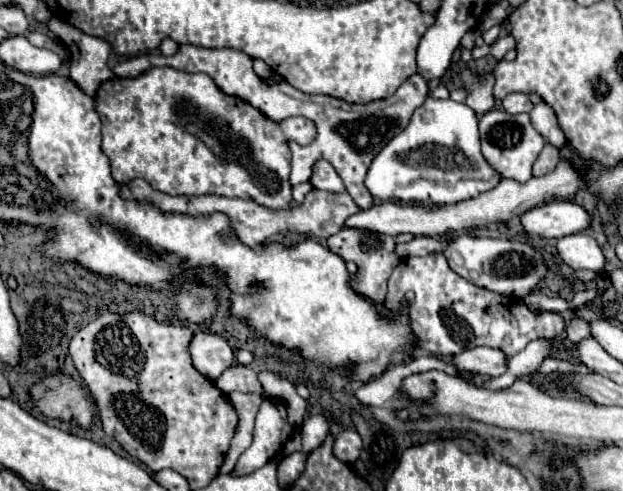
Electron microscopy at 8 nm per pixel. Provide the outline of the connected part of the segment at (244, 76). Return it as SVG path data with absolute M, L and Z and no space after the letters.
M181 45L173 57L145 53L145 55L123 59L113 67L113 73L117 77L137 77L139 73L151 67L165 67L165 65L185 73L207 73L215 81L215 85L219 85L219 89L223 89L227 95L239 97L255 105L261 113L267 113L267 117L271 117L273 121L281 121L283 117L291 117L291 115L303 115L311 119L317 127L317 137L309 147L303 147L303 151L293 151L291 185L309 181L313 173L313 165L317 161L321 159L329 161L337 171L337 175L345 181L351 199L363 211L373 205L373 197L363 185L371 161L399 131L405 129L407 121L411 119L411 113L429 95L427 81L419 75L411 75L391 97L383 101L373 101L371 105L351 105L327 95L305 95L295 87L291 87L287 81L273 83L273 85L263 83L263 79L257 77L251 67L251 57L239 49L203 49L193 45Z

